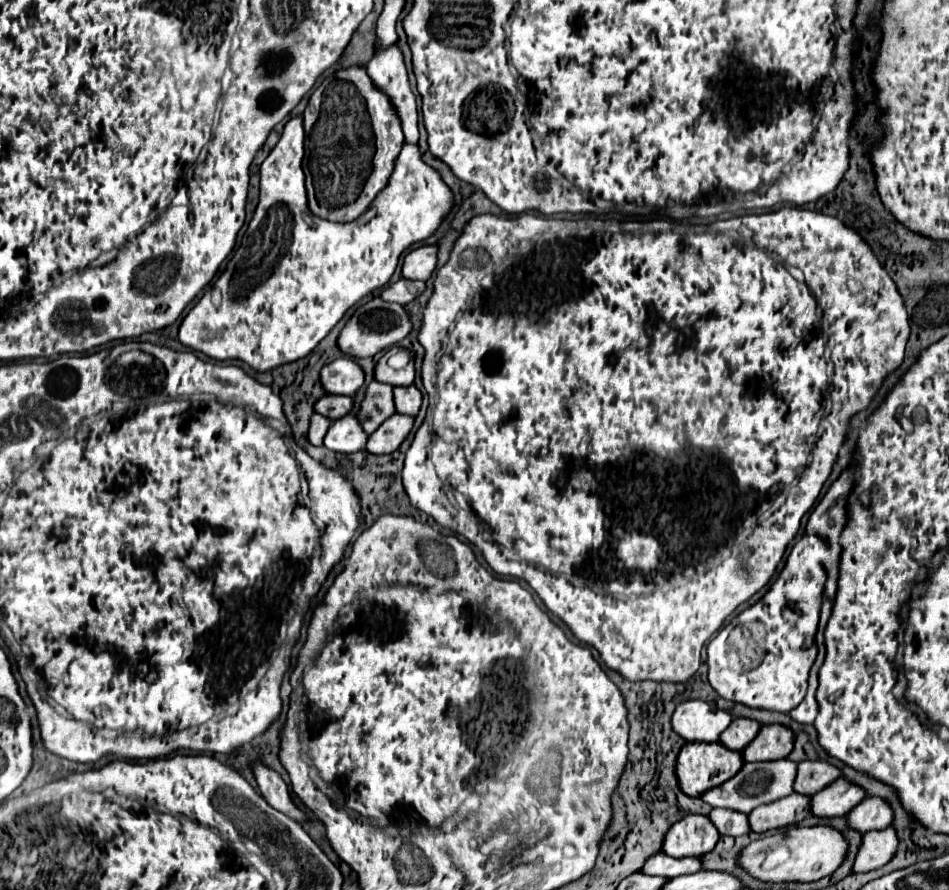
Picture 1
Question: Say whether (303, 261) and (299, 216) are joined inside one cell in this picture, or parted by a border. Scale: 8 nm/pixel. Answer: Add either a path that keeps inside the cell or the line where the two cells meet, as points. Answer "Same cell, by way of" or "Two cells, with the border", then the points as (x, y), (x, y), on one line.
Same cell, by way of (304, 259)

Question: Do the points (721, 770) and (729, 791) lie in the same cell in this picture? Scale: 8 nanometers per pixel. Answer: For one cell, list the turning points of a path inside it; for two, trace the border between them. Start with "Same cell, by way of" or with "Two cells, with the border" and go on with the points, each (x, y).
Two cells, with the border (701, 797), (708, 790), (721, 786), (730, 778), (736, 776), (745, 762)

